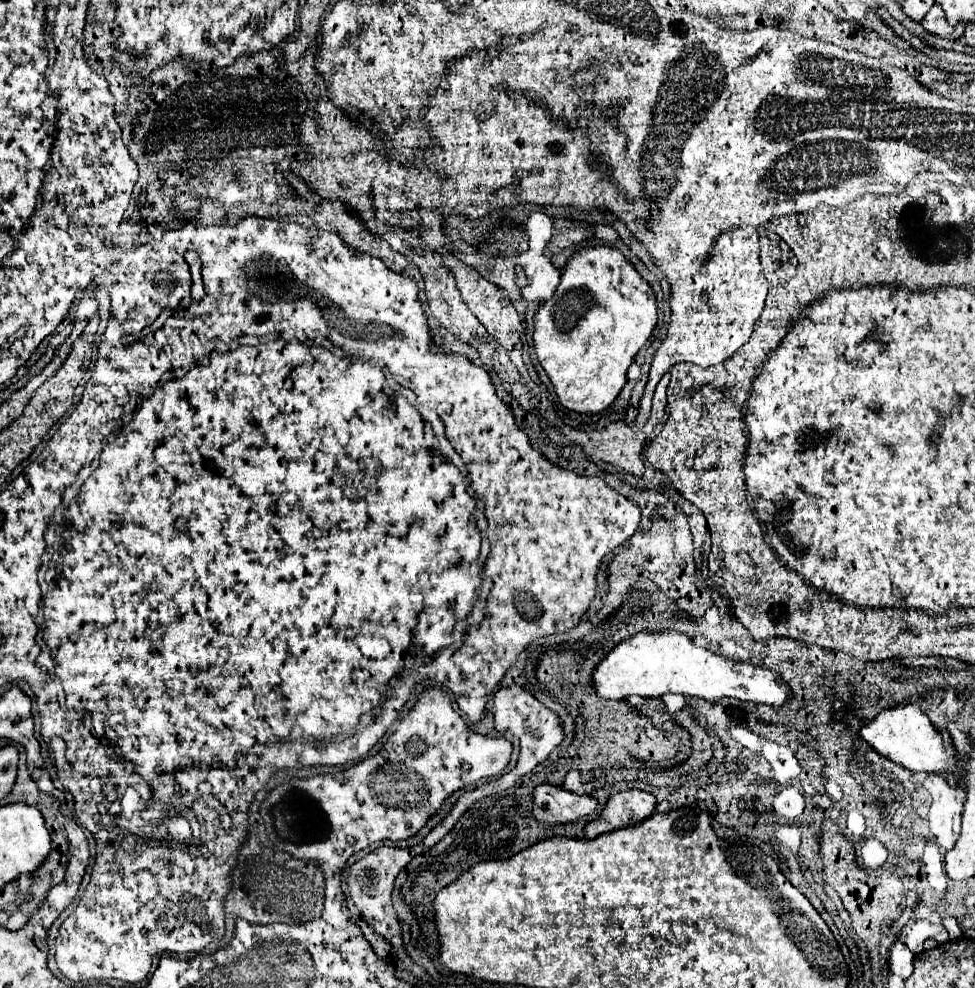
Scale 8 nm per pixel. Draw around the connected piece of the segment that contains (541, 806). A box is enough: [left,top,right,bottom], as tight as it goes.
[533,784,599,824]

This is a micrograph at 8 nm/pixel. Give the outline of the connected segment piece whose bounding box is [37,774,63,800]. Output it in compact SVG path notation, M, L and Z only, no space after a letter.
M39 774L39 778L37 778L37 786L39 786L39 790L43 790L43 792L47 792L47 794L59 798L59 800L63 798L63 792L59 792L59 790L53 786L53 782L49 780L47 774Z

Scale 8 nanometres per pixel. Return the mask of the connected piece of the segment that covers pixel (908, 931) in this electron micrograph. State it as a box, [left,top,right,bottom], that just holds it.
[899,920,949,954]

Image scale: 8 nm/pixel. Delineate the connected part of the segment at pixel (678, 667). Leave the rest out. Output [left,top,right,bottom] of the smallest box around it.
[593,630,793,706]

